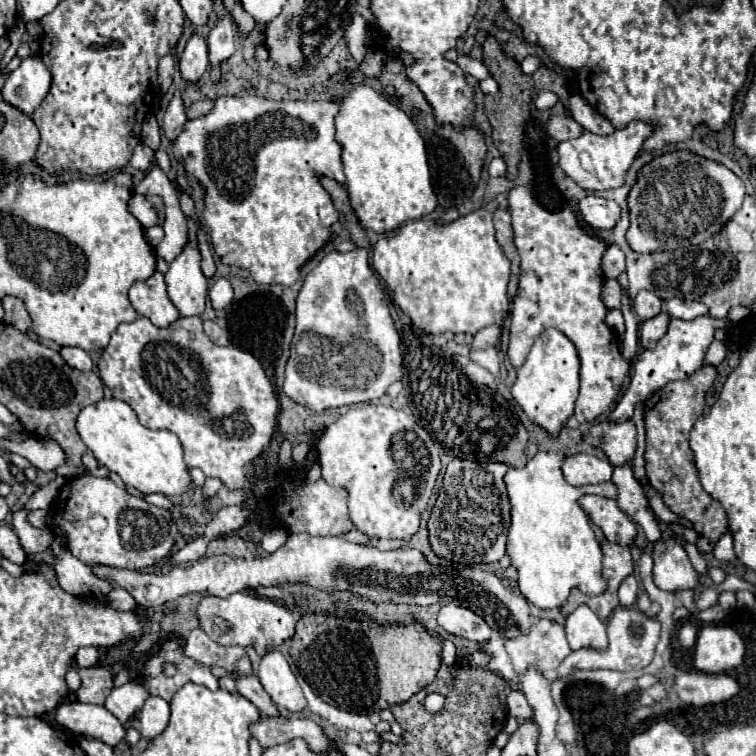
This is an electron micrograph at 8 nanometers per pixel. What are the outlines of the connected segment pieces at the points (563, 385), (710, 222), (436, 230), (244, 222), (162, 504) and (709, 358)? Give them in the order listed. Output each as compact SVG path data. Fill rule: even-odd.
M547 328L537 336L525 364L517 370L517 380L511 386L511 394L535 424L557 436L575 408L579 394L579 368L581 360L575 344L561 330Z
M687 150L657 156L643 166L639 180L627 198L631 216L627 242L641 254L703 244L721 230L723 222L733 218L733 214L741 208L743 196L745 186L741 178L723 164ZM669 226L677 226L677 230L669 230Z
M485 208L473 210L445 226L437 226L431 220L411 220L403 224L393 232L393 236L383 236L373 246L373 266L391 288L395 306L399 306L413 324L427 334L443 334L447 330L453 334L477 334L485 326L501 324L509 314L509 258L495 240L493 214Z
M221 96L221 98L215 100L215 106L213 106L213 110L209 114L197 118L197 120L187 120L181 136L173 144L173 154L183 164L185 172L195 176L201 182L203 190L205 190L205 210L203 210L205 226L207 226L207 234L211 238L213 250L221 258L223 264L237 266L237 268L243 268L243 270L251 272L255 282L281 284L281 286L289 288L299 280L301 266L319 248L323 248L323 244L331 238L331 230L329 228L331 228L333 222L339 220L339 212L335 210L329 192L325 192L325 188L319 184L319 180L315 176L317 174L327 174L327 176L335 178L337 182L345 184L343 162L341 162L343 146L339 146L339 142L335 140L335 116L337 116L337 112L339 112L339 106L335 102L325 102L325 100L303 102L303 100L267 100L267 98L259 98L259 96Z
M145 494L143 500L147 500L149 504L157 506L157 508L163 508L163 510L169 510L171 508L171 500L165 498L163 494Z
M713 340L711 348L707 350L705 362L707 362L707 364L713 364L713 366L719 366L719 364L723 362L723 358L725 358L725 352L727 352L725 344L723 344L721 340Z

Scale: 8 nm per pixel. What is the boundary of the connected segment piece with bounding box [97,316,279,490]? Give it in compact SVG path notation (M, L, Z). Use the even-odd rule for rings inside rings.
M141 316L135 322L121 324L115 330L97 368L101 380L113 392L113 398L127 402L143 426L155 430L165 428L179 436L189 468L197 466L205 472L205 476L221 478L223 484L233 490L241 490L249 482L253 460L269 446L279 412L275 390L253 354L247 354L235 346L221 348L213 344L203 332L201 316L179 318L167 328L159 328L149 318Z

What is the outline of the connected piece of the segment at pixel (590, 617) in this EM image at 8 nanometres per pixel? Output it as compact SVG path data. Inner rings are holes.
M579 606L565 620L565 634L571 650L579 648L607 648L607 632L605 624L597 618L597 614L589 606Z

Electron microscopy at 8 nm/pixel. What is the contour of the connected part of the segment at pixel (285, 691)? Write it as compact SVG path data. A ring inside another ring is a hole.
M269 650L261 656L257 678L279 708L285 708L287 712L301 712L307 706L303 690L291 672L287 658L279 650Z

